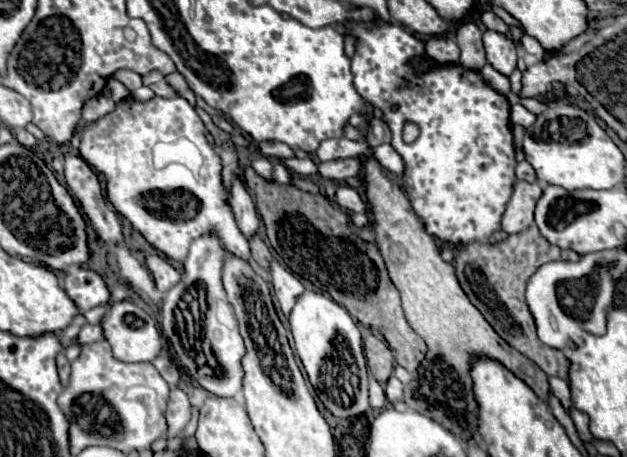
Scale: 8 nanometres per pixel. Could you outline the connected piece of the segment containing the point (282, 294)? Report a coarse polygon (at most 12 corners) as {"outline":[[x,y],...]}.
{"outline":[[276,261],[270,281],[282,313],[288,317],[302,283]]}

